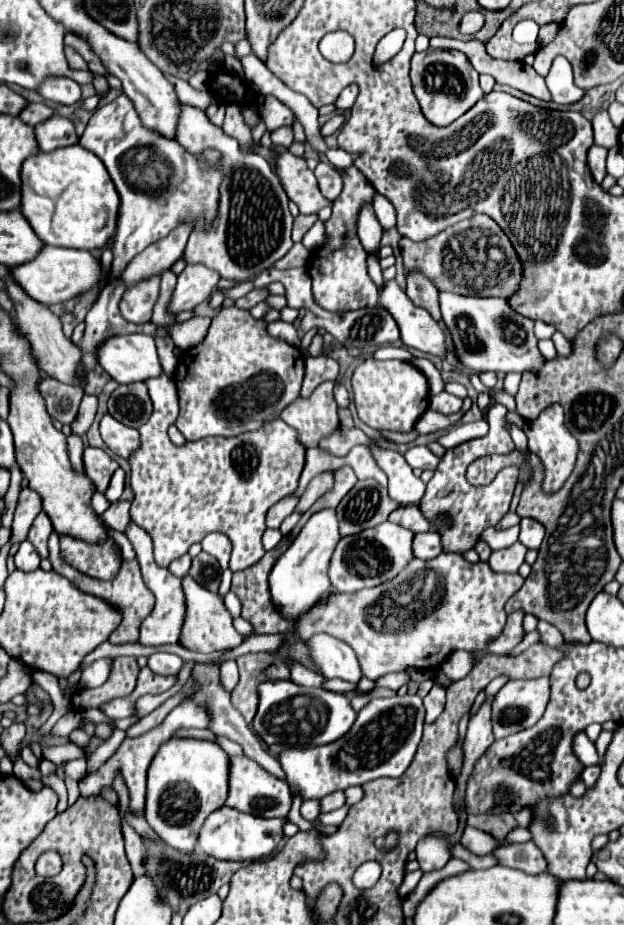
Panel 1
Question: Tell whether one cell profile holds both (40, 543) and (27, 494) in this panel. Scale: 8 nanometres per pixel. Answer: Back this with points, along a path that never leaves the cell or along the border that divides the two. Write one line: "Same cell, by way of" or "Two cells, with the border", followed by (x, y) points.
Two cells, with the border (27, 540), (27, 535), (29, 534), (31, 525), (33, 525), (34, 520), (37, 518), (37, 515), (41, 513), (42, 510)

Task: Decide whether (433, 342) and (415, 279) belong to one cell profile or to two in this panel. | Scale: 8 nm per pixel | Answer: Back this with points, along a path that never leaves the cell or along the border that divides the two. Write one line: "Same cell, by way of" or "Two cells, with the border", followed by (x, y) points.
Two cells, with the border (406, 292), (407, 297), (417, 307), (422, 307), (425, 311), (428, 311), (435, 321), (442, 322)

